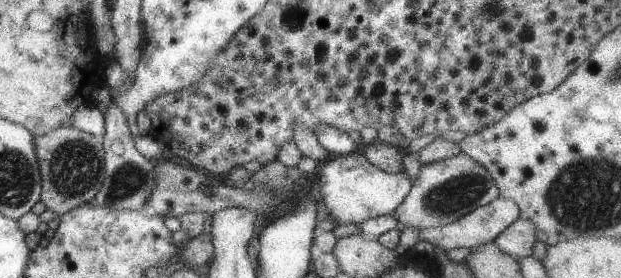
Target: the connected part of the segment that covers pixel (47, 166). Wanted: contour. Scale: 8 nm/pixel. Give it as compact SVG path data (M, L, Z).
M61 126L34 136L33 144L40 172L39 198L46 208L60 216L77 205L89 203L101 186L103 137L73 126Z

